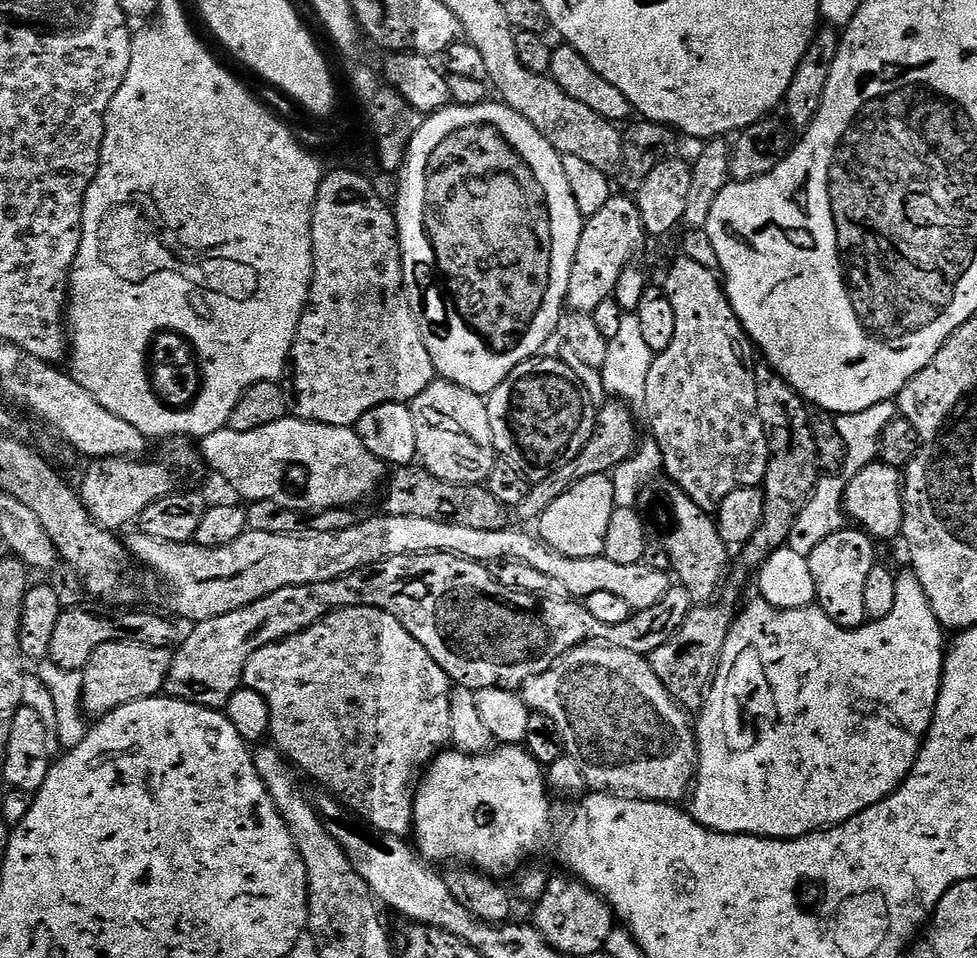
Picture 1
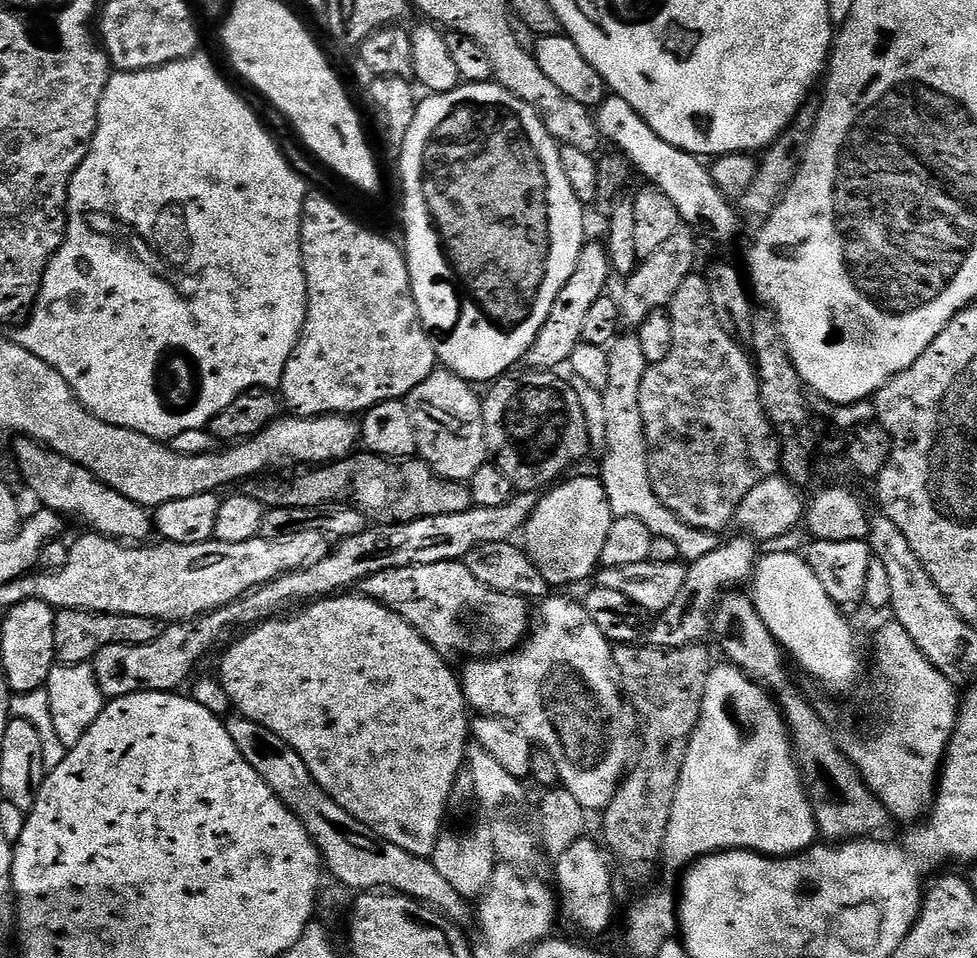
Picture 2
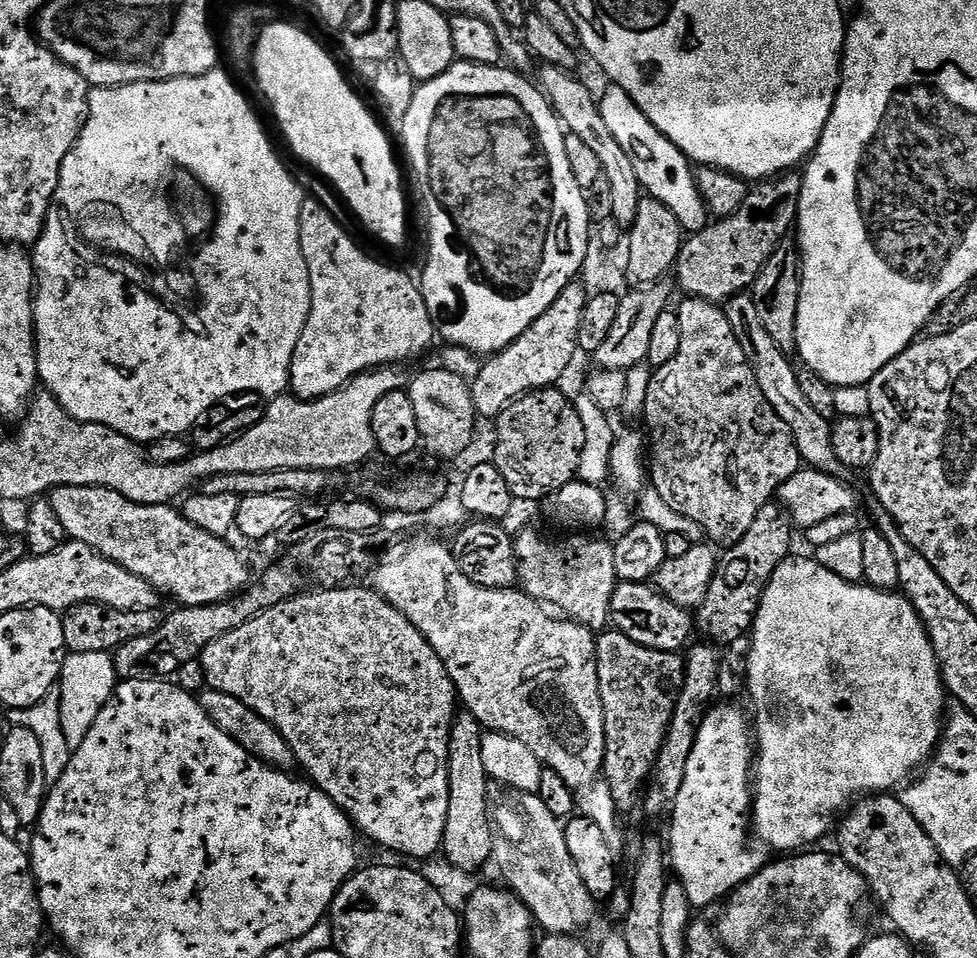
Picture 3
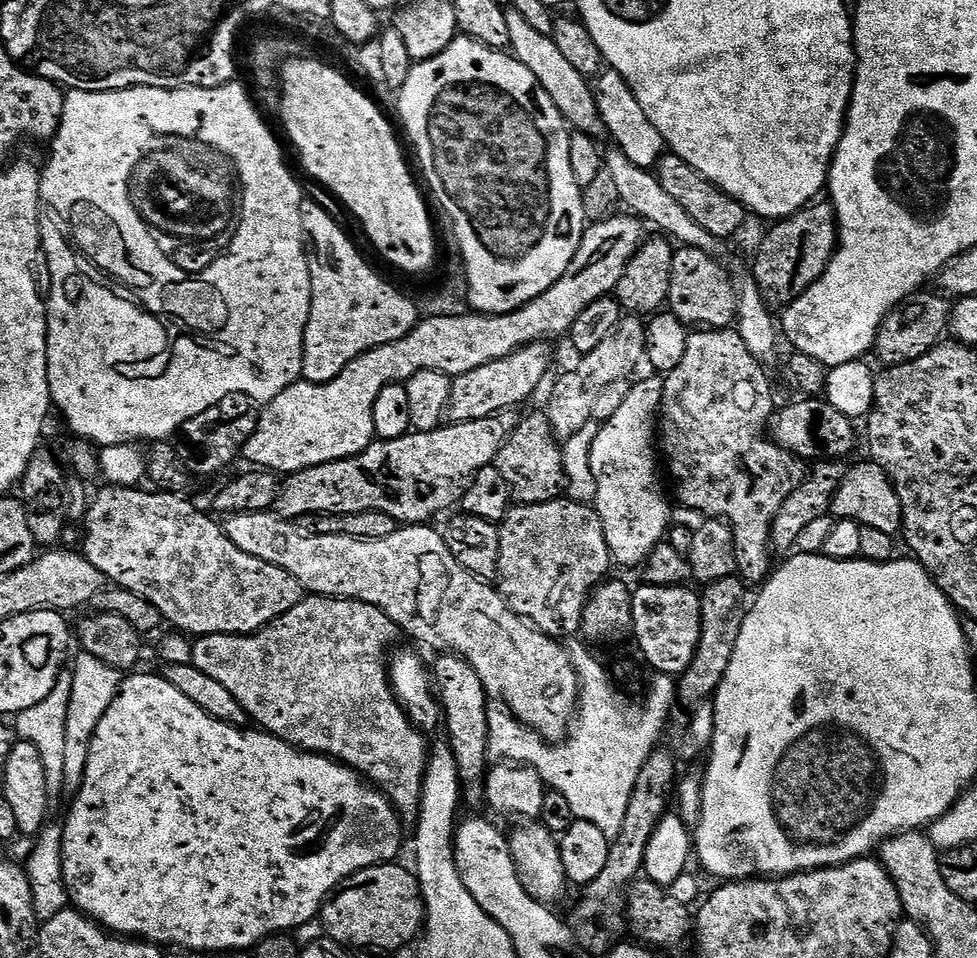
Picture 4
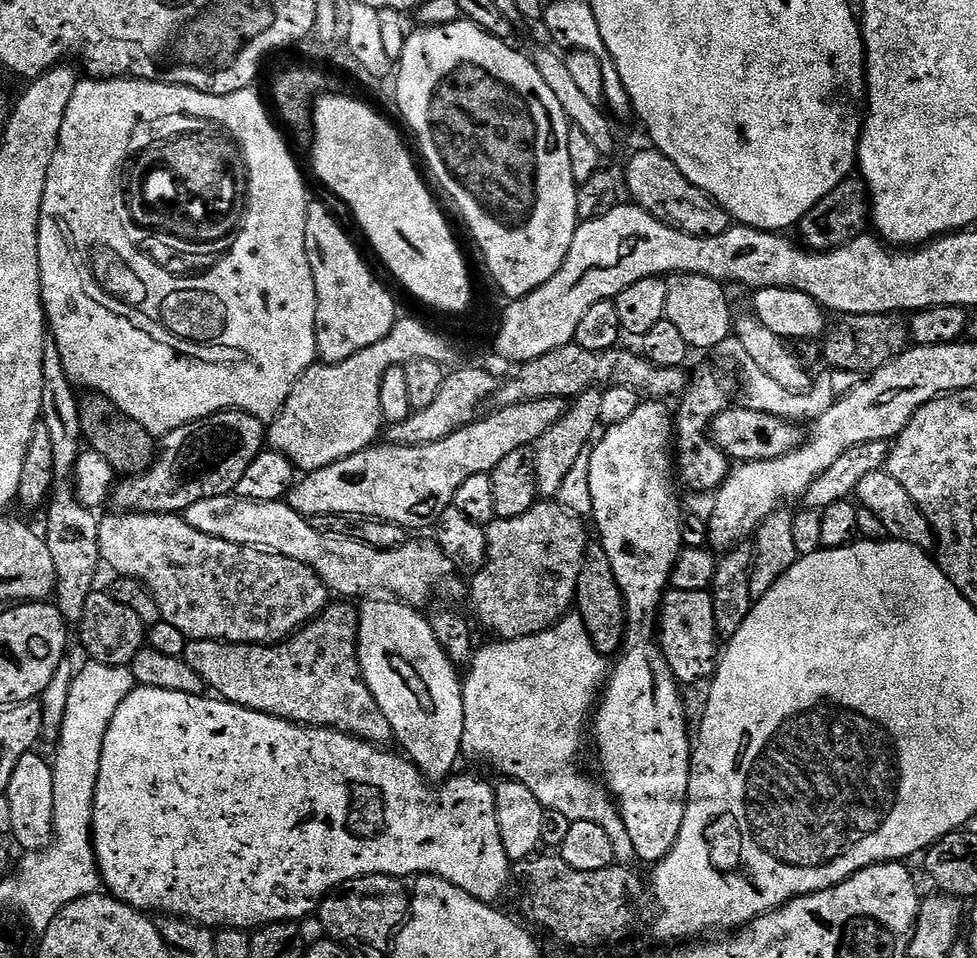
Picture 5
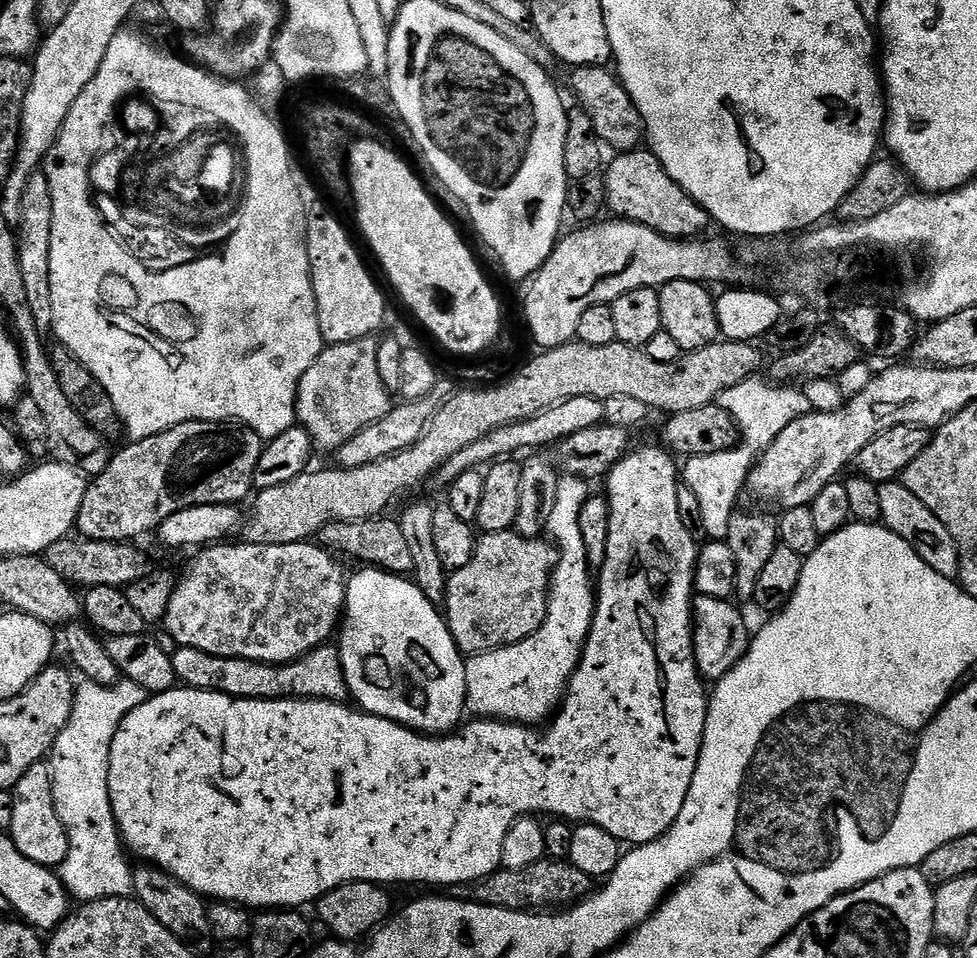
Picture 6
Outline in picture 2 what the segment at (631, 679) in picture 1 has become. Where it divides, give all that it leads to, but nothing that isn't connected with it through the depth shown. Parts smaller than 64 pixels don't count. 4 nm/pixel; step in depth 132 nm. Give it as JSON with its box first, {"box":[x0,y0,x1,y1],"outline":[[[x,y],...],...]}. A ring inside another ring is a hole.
{"box":[462,595,642,813],"outline":[[[549,595],[547,599],[539,605],[540,608],[540,629],[533,631],[527,637],[526,643],[517,648],[515,652],[510,652],[506,656],[497,656],[495,658],[476,658],[468,664],[462,671],[462,683],[464,686],[464,696],[468,700],[469,709],[485,716],[500,716],[504,720],[512,720],[520,729],[528,735],[533,745],[551,750],[554,762],[558,762],[558,774],[560,775],[560,784],[578,798],[578,802],[589,813],[599,813],[607,808],[608,804],[614,798],[620,789],[620,784],[629,768],[632,767],[637,755],[638,749],[642,744],[642,736],[638,731],[638,713],[631,703],[626,699],[622,691],[622,684],[617,679],[616,661],[614,659],[614,648],[610,641],[604,637],[602,630],[594,626],[590,614],[584,609],[583,603],[567,600],[564,596]]]}

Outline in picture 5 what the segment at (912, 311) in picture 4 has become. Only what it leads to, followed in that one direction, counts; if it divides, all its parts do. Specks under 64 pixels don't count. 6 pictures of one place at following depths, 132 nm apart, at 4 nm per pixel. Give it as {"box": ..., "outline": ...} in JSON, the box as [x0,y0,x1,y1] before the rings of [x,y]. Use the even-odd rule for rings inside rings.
{"box":[822,314,910,378],"outline":[[[862,314],[861,316],[841,315],[836,325],[827,329],[822,340],[822,360],[825,365],[829,364],[829,369],[838,371],[852,371],[863,378],[867,378],[872,373],[882,370],[894,358],[898,358],[910,347],[910,324],[903,315],[893,314]]]}

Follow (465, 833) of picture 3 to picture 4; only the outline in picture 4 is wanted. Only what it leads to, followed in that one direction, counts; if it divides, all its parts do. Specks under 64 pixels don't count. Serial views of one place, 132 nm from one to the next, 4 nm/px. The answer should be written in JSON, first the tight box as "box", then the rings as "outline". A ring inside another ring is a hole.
{"box":[430,652,490,808],"outline":[[[441,652],[430,664],[430,675],[438,689],[443,731],[448,731],[447,746],[454,754],[462,800],[476,808],[485,803],[484,782],[490,767],[488,755],[488,709],[490,697],[470,665],[455,652]]]}

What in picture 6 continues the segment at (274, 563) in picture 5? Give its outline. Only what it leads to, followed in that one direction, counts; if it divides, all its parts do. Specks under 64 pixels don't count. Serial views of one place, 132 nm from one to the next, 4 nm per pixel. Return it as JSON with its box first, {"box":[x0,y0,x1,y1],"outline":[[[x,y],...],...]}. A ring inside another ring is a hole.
{"box":[162,542,346,664],"outline":[[[217,542],[199,549],[195,553],[196,561],[185,570],[184,577],[181,575],[177,579],[176,587],[172,589],[170,606],[166,610],[162,621],[162,628],[165,628],[172,635],[173,645],[202,650],[206,654],[221,656],[222,658],[246,658],[250,662],[258,662],[259,664],[288,664],[290,661],[302,658],[310,650],[320,647],[321,644],[327,644],[333,639],[334,633],[341,623],[344,610],[346,572],[340,569],[339,562],[341,563],[341,561],[329,549],[316,542],[302,544],[232,543]]]}

